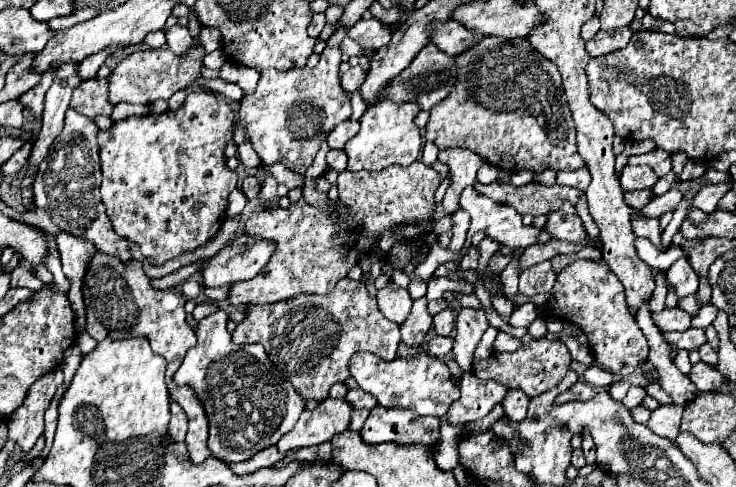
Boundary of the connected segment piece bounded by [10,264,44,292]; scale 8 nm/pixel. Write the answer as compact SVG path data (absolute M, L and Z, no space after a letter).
M18 264L18 266L12 270L12 280L10 280L10 284L12 284L12 286L26 286L26 288L30 288L30 290L34 290L34 292L38 292L38 290L44 288L44 284L36 278L36 274L32 274L30 266L26 266L26 264Z

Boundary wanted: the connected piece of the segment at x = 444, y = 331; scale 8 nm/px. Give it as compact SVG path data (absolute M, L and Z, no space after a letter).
M446 308L434 316L434 330L438 336L448 336L454 330L454 314L450 312L450 308Z

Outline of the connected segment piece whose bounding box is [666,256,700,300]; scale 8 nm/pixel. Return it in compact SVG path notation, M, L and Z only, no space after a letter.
M680 256L668 270L666 270L666 278L670 280L670 284L674 286L674 294L678 300L682 300L688 294L694 294L698 290L698 276L692 272L692 268L686 262L686 256Z

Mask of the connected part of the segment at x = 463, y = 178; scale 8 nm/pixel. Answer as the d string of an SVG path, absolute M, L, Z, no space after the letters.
M442 150L438 160L442 164L448 166L448 188L446 188L446 194L442 198L442 208L446 214L454 214L458 212L458 200L460 200L460 192L466 188L466 186L472 186L476 182L476 172L478 168L484 164L484 160L470 152L470 150Z

